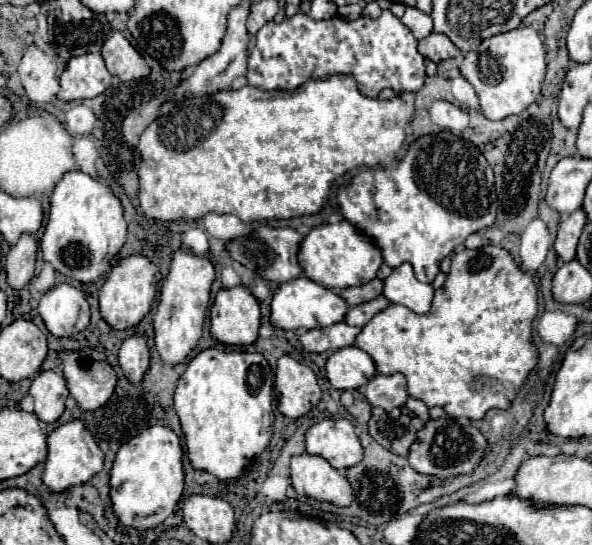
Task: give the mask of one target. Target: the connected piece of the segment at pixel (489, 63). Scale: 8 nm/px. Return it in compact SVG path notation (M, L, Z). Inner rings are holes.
M519 25L507 33L483 39L477 51L467 53L459 69L461 75L475 87L481 101L481 113L487 119L497 121L509 115L519 115L541 95L541 83L547 69L543 37L533 27Z

